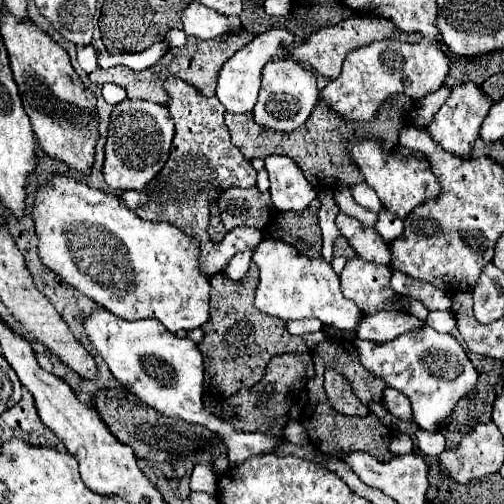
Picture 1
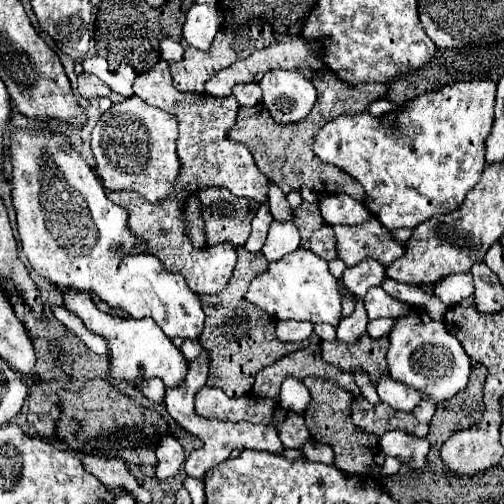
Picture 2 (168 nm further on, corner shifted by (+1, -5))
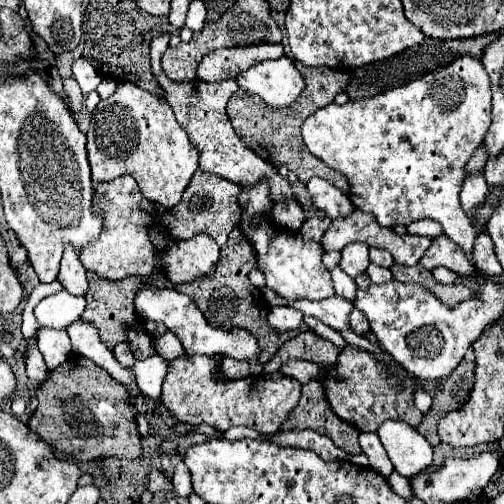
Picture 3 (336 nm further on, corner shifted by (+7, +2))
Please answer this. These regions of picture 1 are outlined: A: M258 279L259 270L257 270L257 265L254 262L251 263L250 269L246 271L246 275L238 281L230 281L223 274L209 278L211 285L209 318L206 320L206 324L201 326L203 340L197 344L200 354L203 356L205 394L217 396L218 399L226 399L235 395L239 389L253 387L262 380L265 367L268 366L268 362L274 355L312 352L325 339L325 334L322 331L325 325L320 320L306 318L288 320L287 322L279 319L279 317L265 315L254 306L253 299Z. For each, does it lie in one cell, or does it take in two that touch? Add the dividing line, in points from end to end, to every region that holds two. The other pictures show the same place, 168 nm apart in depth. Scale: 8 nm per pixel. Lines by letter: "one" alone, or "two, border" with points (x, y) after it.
A: two, border (287, 322), (285, 329), (290, 334), (296, 335), (321, 331)

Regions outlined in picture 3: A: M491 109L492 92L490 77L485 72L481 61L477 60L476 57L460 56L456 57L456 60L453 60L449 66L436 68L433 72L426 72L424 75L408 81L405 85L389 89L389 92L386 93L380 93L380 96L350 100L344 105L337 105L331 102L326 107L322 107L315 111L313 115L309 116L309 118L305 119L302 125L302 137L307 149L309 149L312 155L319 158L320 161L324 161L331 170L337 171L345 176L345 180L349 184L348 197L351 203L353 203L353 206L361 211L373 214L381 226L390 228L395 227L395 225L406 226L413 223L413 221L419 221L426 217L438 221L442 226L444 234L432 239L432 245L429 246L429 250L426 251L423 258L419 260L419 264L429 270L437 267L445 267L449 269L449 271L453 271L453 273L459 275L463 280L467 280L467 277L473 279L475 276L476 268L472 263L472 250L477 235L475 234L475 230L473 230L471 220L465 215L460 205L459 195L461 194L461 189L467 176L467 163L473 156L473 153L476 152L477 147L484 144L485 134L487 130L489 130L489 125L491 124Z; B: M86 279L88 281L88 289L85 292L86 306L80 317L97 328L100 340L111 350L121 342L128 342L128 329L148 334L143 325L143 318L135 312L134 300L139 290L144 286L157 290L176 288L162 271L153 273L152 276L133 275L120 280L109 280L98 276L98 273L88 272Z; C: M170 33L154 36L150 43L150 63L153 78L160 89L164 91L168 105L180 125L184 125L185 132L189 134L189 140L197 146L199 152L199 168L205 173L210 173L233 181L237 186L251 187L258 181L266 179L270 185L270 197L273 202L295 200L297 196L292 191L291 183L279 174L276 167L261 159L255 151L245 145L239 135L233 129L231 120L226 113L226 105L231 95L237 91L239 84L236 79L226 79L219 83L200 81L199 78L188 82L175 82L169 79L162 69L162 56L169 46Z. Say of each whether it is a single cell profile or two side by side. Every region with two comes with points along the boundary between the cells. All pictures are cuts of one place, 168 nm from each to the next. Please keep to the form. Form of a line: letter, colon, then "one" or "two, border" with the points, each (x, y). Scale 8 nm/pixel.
A: two, border (443, 234), (446, 234), (471, 262)
B: one
C: one

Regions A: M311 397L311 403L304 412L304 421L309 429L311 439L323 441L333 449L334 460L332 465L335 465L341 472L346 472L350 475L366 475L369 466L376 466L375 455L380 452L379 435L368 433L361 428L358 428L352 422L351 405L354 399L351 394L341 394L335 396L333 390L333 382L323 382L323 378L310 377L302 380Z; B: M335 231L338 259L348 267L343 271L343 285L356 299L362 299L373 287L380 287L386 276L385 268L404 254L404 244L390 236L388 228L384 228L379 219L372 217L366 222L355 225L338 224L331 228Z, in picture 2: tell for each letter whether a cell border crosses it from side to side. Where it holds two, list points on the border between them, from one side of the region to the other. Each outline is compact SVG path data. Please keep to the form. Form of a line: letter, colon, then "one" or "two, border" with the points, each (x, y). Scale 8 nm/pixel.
A: one
B: two, border (348, 267), (367, 258), (378, 260), (385, 267)

